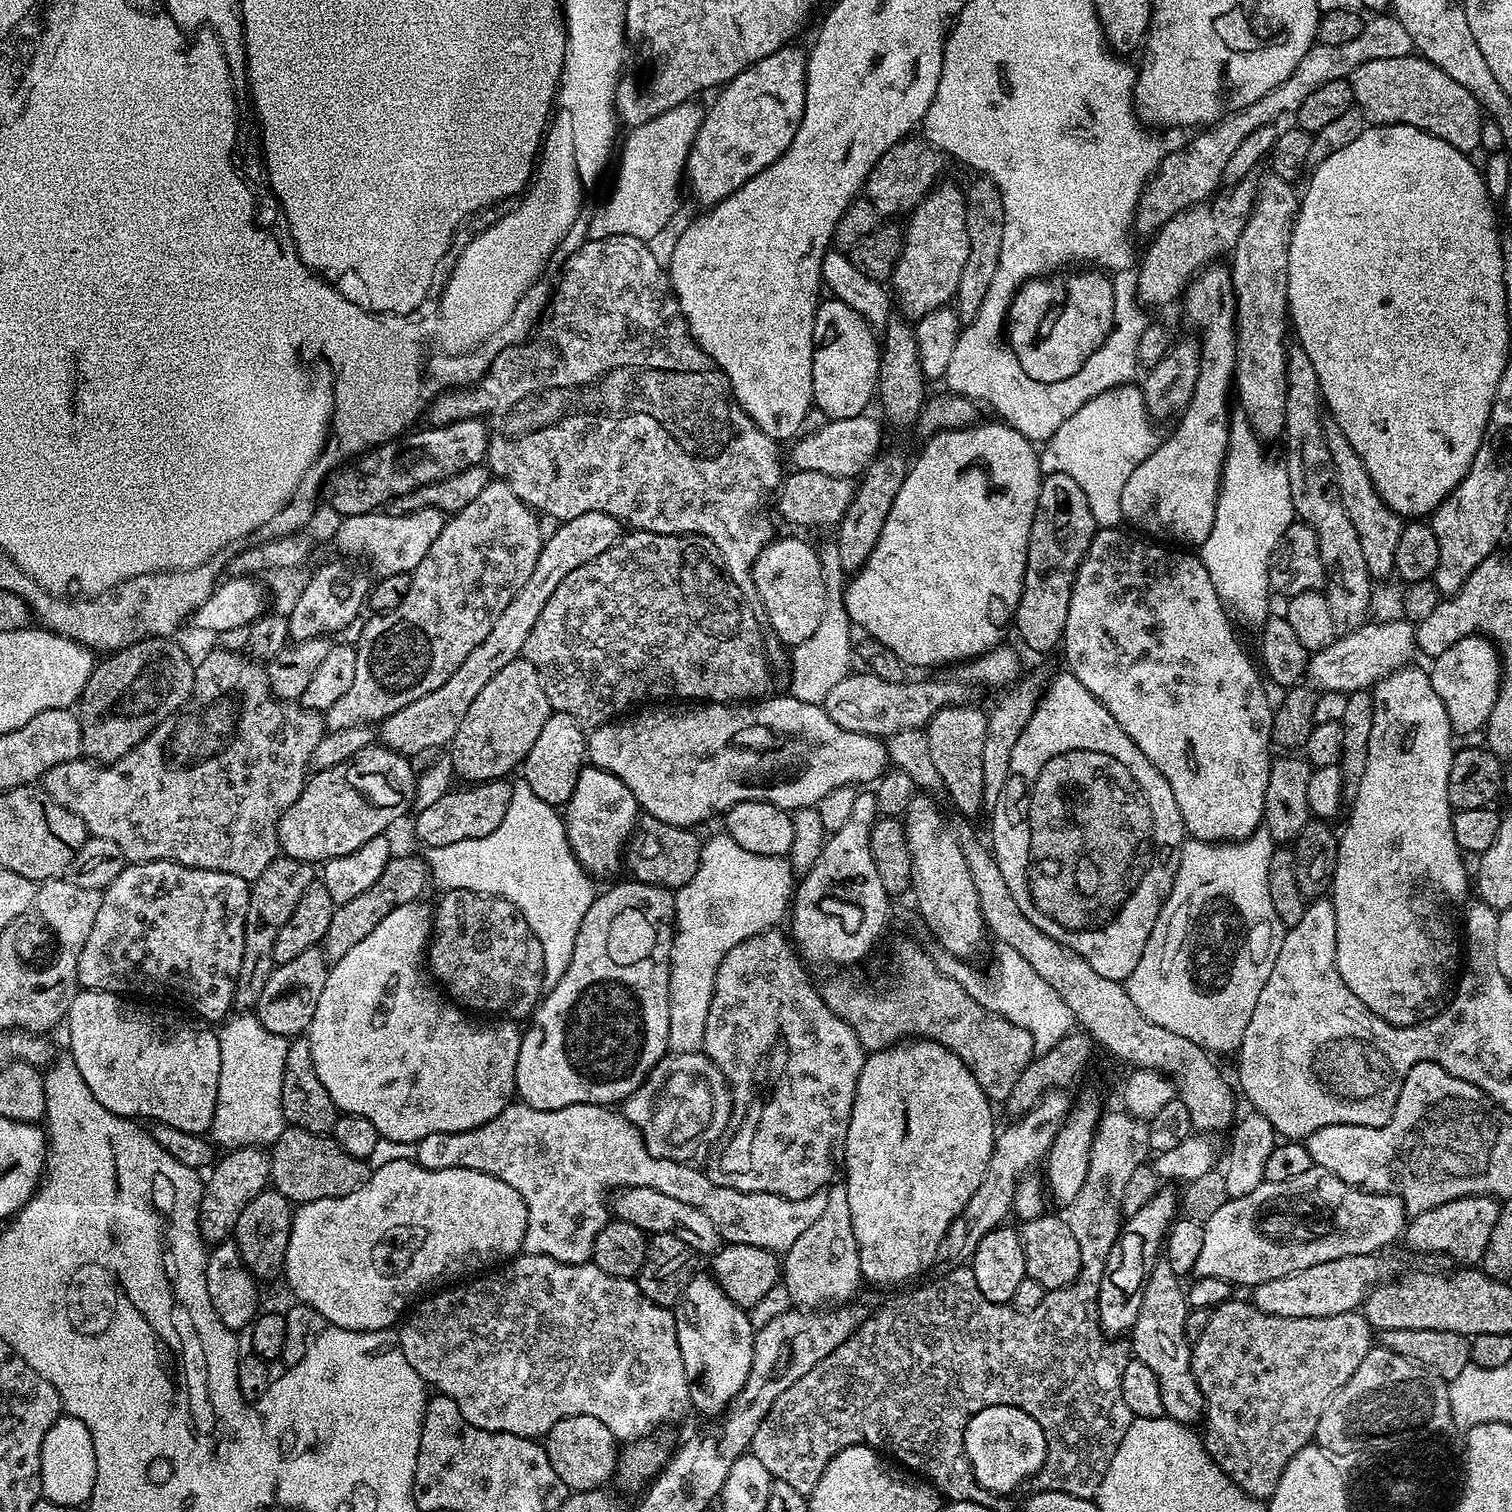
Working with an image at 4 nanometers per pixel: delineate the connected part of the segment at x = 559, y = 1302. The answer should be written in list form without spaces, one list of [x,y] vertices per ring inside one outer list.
[[[520,1254],[509,1259],[504,1266],[505,1268],[501,1272],[489,1271],[487,1274],[477,1275],[469,1284],[448,1288],[445,1292],[430,1297],[429,1300],[421,1299],[415,1305],[416,1313],[414,1313],[414,1308],[411,1315],[398,1328],[400,1349],[402,1354],[406,1354],[406,1362],[410,1362],[410,1366],[414,1366],[414,1370],[418,1370],[425,1385],[432,1387],[433,1384],[439,1395],[450,1397],[458,1406],[458,1410],[462,1410],[462,1418],[466,1418],[466,1422],[470,1422],[470,1426],[515,1436],[544,1438],[562,1418],[589,1416],[598,1418],[598,1422],[605,1424],[617,1441],[631,1442],[651,1437],[655,1433],[652,1432],[655,1428],[660,1428],[663,1424],[670,1423],[671,1420],[680,1420],[684,1416],[684,1411],[689,1411],[688,1379],[682,1366],[682,1350],[678,1350],[675,1315],[669,1309],[658,1306],[654,1302],[650,1302],[650,1298],[643,1296],[635,1279],[611,1276],[598,1270],[596,1265],[591,1262],[587,1264],[557,1264],[556,1260],[549,1256]]]

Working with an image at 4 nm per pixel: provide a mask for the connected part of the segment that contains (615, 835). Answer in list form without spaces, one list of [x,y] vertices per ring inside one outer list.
[[[595,766],[581,768],[574,792],[563,805],[562,819],[570,850],[584,871],[597,881],[616,878],[611,876],[619,874],[620,864],[622,868],[622,857],[638,819],[638,805],[626,782]]]

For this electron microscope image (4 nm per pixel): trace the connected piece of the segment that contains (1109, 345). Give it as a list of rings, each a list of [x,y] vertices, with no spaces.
[[[1128,266],[1121,267],[1117,272],[1120,273],[1111,277],[1114,294],[1112,329],[1102,346],[1098,346],[1098,350],[1094,350],[1094,354],[1082,362],[1082,370],[1078,370],[1078,374],[1062,378],[1062,382],[1038,382],[1016,363],[1003,372],[1002,378],[997,378],[989,388],[980,392],[980,402],[989,404],[1003,421],[1011,428],[1017,428],[1028,440],[1043,442],[1050,439],[1054,430],[1058,430],[1066,418],[1078,414],[1078,410],[1082,410],[1090,398],[1098,398],[1098,394],[1106,390],[1131,384],[1137,379],[1138,342],[1142,339],[1142,330],[1148,328],[1150,317],[1139,300],[1137,273]]]

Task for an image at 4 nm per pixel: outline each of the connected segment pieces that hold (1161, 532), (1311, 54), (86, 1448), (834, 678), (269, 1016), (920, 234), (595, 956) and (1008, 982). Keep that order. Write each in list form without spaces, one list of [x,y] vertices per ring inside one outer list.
[[[1208,263],[1201,268],[1182,293],[1184,316],[1196,327],[1200,350],[1200,369],[1194,394],[1179,413],[1176,429],[1165,440],[1163,437],[1155,450],[1136,467],[1134,474],[1126,478],[1126,486],[1122,486],[1120,495],[1120,514],[1125,521],[1129,520],[1140,532],[1149,532],[1152,535],[1149,537],[1176,546],[1199,546],[1210,538],[1210,530],[1214,530],[1216,500],[1220,497],[1220,477],[1224,474],[1224,459],[1228,453],[1228,395],[1233,395],[1236,374],[1236,291],[1232,288],[1232,269],[1227,263],[1222,263]]]
[[[1376,14],[1371,19],[1365,23],[1364,29],[1358,34],[1358,38],[1353,38],[1351,42],[1342,42],[1342,46],[1330,46],[1319,42],[1313,44],[1310,50],[1306,50],[1306,54],[1302,54],[1302,62],[1298,62],[1294,74],[1290,74],[1290,78],[1286,78],[1286,82],[1274,86],[1274,90],[1270,90],[1270,94],[1262,94],[1262,98],[1258,98],[1252,104],[1229,111],[1223,120],[1218,120],[1211,125],[1210,130],[1196,134],[1201,134],[1201,136],[1194,137],[1189,144],[1184,144],[1181,148],[1174,149],[1173,152],[1171,149],[1161,160],[1160,167],[1156,169],[1152,179],[1144,186],[1144,193],[1140,196],[1140,207],[1138,209],[1139,227],[1141,224],[1144,228],[1152,228],[1151,230],[1159,229],[1161,225],[1174,218],[1179,212],[1190,208],[1192,205],[1205,203],[1217,191],[1215,188],[1219,186],[1220,180],[1225,179],[1226,162],[1230,162],[1230,154],[1234,154],[1234,150],[1238,150],[1239,144],[1251,132],[1258,130],[1258,126],[1275,125],[1279,116],[1284,116],[1287,112],[1288,115],[1294,114],[1298,110],[1298,106],[1302,106],[1302,101],[1310,94],[1314,94],[1314,90],[1326,86],[1326,82],[1348,80],[1352,72],[1358,70],[1358,66],[1362,66],[1362,62],[1374,62],[1374,58],[1402,58],[1403,56],[1413,55],[1414,45],[1410,34],[1406,34],[1406,26],[1402,26],[1402,22],[1398,22],[1395,16]]]
[[[62,1414],[46,1430],[40,1451],[40,1490],[43,1499],[58,1506],[74,1506],[79,1509],[92,1498],[96,1463],[94,1462],[94,1438],[86,1425],[78,1418]]]
[[[843,575],[827,577],[828,605],[826,614],[822,614],[822,623],[818,630],[806,638],[806,642],[795,645],[790,652],[790,673],[792,672],[792,688],[790,695],[802,702],[823,705],[826,694],[842,682],[853,671],[854,665],[854,640],[852,644],[852,632],[854,625],[848,619],[848,611],[844,608],[843,595],[846,580]]]
[[[319,947],[298,954],[298,958],[293,958],[291,962],[275,965],[254,1006],[258,1022],[262,1022],[270,1034],[296,1038],[307,1033],[318,1006],[318,998],[322,998],[322,986],[326,986],[329,967],[329,961],[324,959],[324,953]]]
[[[937,183],[907,217],[904,245],[892,271],[890,288],[894,293],[895,307],[900,307],[905,312],[901,313],[908,318],[919,318],[953,303],[958,290],[958,278],[962,278],[962,266],[966,266],[966,254],[970,254],[970,242],[966,238],[964,192],[956,184],[944,183]]]
[[[631,882],[631,883],[632,883],[632,884],[616,884],[616,883],[613,883],[613,884],[612,884],[612,885],[611,885],[611,886],[608,886],[608,887],[612,887],[612,886],[613,886],[613,888],[608,888],[608,889],[606,889],[606,890],[605,890],[605,892],[604,892],[604,893],[602,893],[602,894],[601,894],[601,896],[600,896],[600,893],[599,893],[599,895],[597,895],[597,896],[596,896],[596,897],[595,897],[595,899],[593,899],[593,902],[592,902],[592,905],[591,905],[591,906],[590,906],[590,910],[586,910],[586,918],[582,918],[582,926],[578,926],[578,938],[574,938],[574,958],[570,958],[570,966],[566,966],[566,974],[562,974],[562,978],[561,978],[561,979],[560,979],[560,980],[559,980],[559,981],[558,981],[558,982],[557,982],[557,984],[556,984],[556,985],[554,985],[554,987],[553,987],[553,988],[551,988],[551,989],[550,989],[550,991],[549,991],[549,992],[548,992],[548,993],[547,993],[547,995],[545,995],[545,996],[544,996],[544,997],[543,997],[543,999],[541,999],[541,1001],[540,1001],[540,1003],[539,1003],[539,1004],[537,1004],[537,1006],[536,1006],[536,1010],[535,1010],[535,1012],[533,1012],[533,1013],[532,1013],[532,1015],[531,1015],[531,1017],[530,1017],[530,1023],[532,1023],[532,1025],[530,1025],[530,1026],[529,1026],[529,1028],[528,1028],[528,1029],[527,1029],[527,1028],[526,1028],[526,1027],[525,1027],[525,1028],[524,1028],[524,1029],[523,1029],[523,1032],[522,1032],[522,1035],[521,1035],[521,1037],[520,1037],[520,1049],[519,1049],[519,1050],[518,1050],[518,1066],[517,1066],[517,1067],[516,1067],[516,1096],[517,1096],[517,1097],[519,1097],[519,1099],[520,1099],[520,1100],[521,1100],[521,1101],[523,1101],[523,1103],[525,1103],[525,1104],[529,1104],[529,1105],[530,1105],[530,1107],[531,1107],[531,1108],[537,1108],[537,1109],[538,1109],[538,1110],[558,1110],[558,1109],[559,1109],[559,1108],[565,1108],[565,1107],[566,1107],[566,1106],[570,1106],[570,1105],[571,1105],[571,1104],[598,1104],[598,1105],[601,1105],[601,1106],[616,1106],[616,1105],[619,1105],[619,1104],[620,1104],[620,1103],[621,1103],[621,1102],[623,1102],[623,1101],[625,1101],[625,1100],[627,1100],[627,1099],[628,1099],[628,1097],[629,1097],[629,1096],[632,1096],[632,1095],[633,1095],[633,1094],[634,1094],[634,1090],[638,1090],[638,1086],[639,1086],[639,1085],[640,1085],[640,1084],[641,1084],[641,1082],[643,1082],[643,1080],[645,1080],[645,1078],[646,1078],[646,1077],[647,1077],[647,1076],[648,1076],[648,1072],[649,1072],[649,1071],[650,1071],[650,1070],[651,1070],[651,1069],[652,1069],[652,1067],[654,1067],[654,1065],[656,1065],[656,1064],[657,1064],[657,1063],[658,1063],[658,1061],[659,1061],[659,1060],[660,1060],[660,1059],[662,1059],[662,1057],[664,1057],[664,1055],[665,1055],[665,1054],[666,1054],[666,1053],[667,1053],[667,1052],[668,1052],[668,1051],[669,1051],[669,1047],[668,1047],[668,1035],[669,1035],[669,1034],[670,1034],[670,970],[671,970],[671,969],[672,969],[672,938],[673,938],[673,935],[674,935],[674,921],[675,921],[675,919],[676,919],[676,898],[675,898],[675,895],[673,895],[673,893],[672,893],[672,892],[671,892],[671,891],[669,891],[669,889],[666,889],[666,888],[662,888],[662,887],[659,887],[659,886],[657,886],[657,885],[654,885],[654,884],[641,884],[641,883],[639,883],[639,882]]]
[[[997,943],[995,947],[996,985],[993,988],[982,973],[975,972],[968,962],[962,962],[961,957],[951,956],[949,952],[940,950],[937,951],[938,954],[935,953],[936,969],[950,979],[957,980],[966,990],[966,994],[970,994],[970,998],[977,1000],[989,1012],[1005,1016],[1010,1022],[1022,1026],[1022,1030],[1030,1034],[1037,1049],[1053,1048],[1067,1032],[1073,1031],[1074,1021],[1070,1006],[1066,1006],[1062,998],[1058,998],[1058,994],[1045,980],[1034,974],[1030,962],[1026,962],[1026,958],[1018,954],[1018,950],[1001,943]]]

